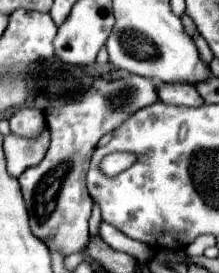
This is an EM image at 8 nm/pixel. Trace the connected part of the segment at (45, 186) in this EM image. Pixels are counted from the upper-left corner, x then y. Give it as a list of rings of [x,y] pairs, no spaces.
[[[130,74],[122,80],[96,78],[74,104],[46,108],[44,116],[52,130],[52,144],[44,160],[18,178],[30,216],[30,228],[42,242],[64,254],[82,250],[88,244],[92,198],[86,190],[86,172],[92,152],[104,134],[120,128],[132,114],[154,102],[158,102],[156,84],[144,76]]]

